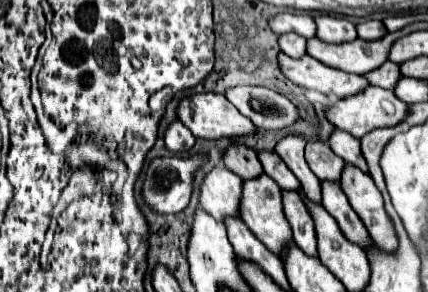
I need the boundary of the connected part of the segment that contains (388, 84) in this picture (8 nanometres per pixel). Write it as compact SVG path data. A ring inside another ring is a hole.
M384 62L380 68L376 68L376 70L368 72L368 74L364 74L364 78L366 78L372 86L380 86L380 88L384 88L384 90L392 90L402 76L400 76L398 64Z

